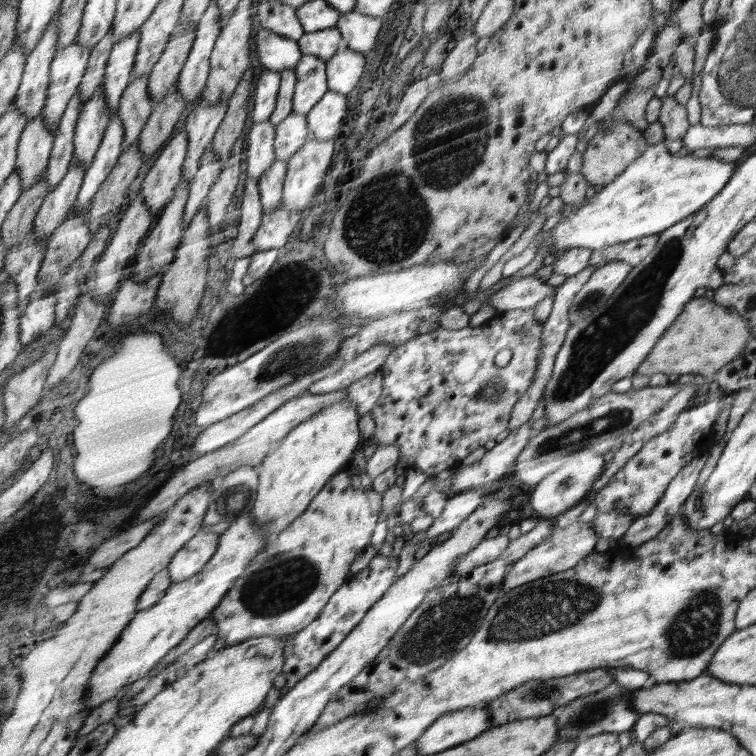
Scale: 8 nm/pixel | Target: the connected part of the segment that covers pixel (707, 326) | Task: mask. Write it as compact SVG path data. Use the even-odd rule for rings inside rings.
M694 296L671 324L671 328L656 342L656 350L651 350L652 354L646 358L648 362L645 360L636 372L644 376L658 372L668 375L696 373L705 378L712 376L740 356L750 340L751 325L748 319L742 318L735 310L720 306L705 296Z

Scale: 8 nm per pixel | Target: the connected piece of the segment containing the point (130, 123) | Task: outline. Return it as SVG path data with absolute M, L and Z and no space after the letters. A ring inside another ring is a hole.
M144 75L131 81L126 90L121 94L117 116L123 124L124 140L123 151L130 148L153 112L153 103L148 92L150 76Z

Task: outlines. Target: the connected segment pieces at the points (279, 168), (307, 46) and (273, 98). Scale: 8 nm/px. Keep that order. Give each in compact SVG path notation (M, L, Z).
M275 158L268 170L257 180L260 198L266 214L272 214L282 206L282 191L286 173L287 162Z
M335 26L304 33L297 42L299 43L304 55L317 56L318 58L323 59L326 63L334 56L334 54L336 54L338 49L342 49L344 47L342 35L339 34L339 30Z
M264 70L256 82L254 90L254 108L249 112L255 123L270 120L277 105L279 86L282 82L282 75L272 70Z

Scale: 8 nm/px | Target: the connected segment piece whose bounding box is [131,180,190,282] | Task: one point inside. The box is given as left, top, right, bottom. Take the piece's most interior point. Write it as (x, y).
(154, 254)

